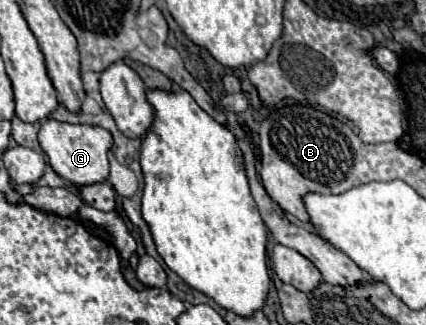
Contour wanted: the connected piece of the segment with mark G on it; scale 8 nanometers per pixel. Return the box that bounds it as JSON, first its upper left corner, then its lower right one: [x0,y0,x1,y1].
[38,120,112,186]

